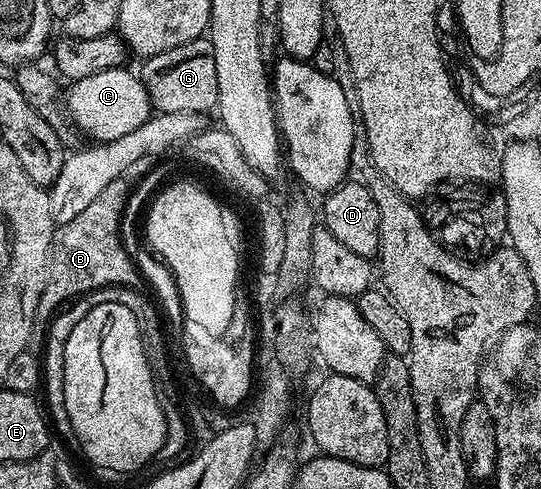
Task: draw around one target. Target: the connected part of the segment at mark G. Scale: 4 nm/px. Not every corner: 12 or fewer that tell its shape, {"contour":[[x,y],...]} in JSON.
{"contour":[[208,37],[143,63],[155,112],[217,108]]}

